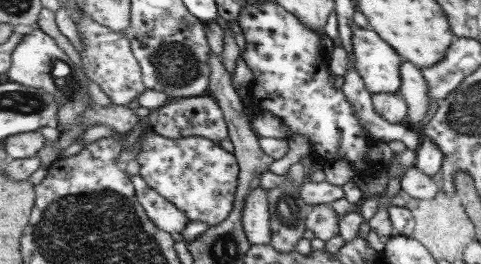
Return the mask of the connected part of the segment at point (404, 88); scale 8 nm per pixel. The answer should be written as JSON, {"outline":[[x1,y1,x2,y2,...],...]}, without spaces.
{"outline":[[401,59,398,70,400,73,398,92,406,104,404,125,415,131,417,135,421,135,423,126,419,122,425,117,430,103,426,94,426,81,418,67,407,60]]}

